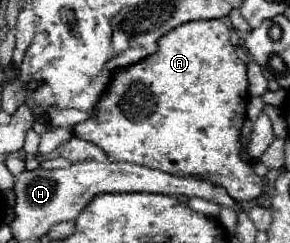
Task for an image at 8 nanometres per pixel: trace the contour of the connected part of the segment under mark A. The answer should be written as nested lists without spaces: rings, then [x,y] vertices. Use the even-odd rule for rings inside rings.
[[[217,18],[193,20],[169,30],[159,40],[155,54],[125,68],[117,68],[111,76],[111,84],[93,108],[93,116],[73,126],[73,134],[103,148],[109,160],[145,164],[169,174],[177,174],[177,166],[181,164],[183,174],[205,176],[213,184],[223,186],[231,198],[245,202],[260,197],[263,190],[263,180],[255,174],[252,165],[241,158],[243,146],[239,136],[247,118],[247,102],[247,68],[229,40],[229,28]],[[179,144],[183,144],[183,152],[179,152]]]

